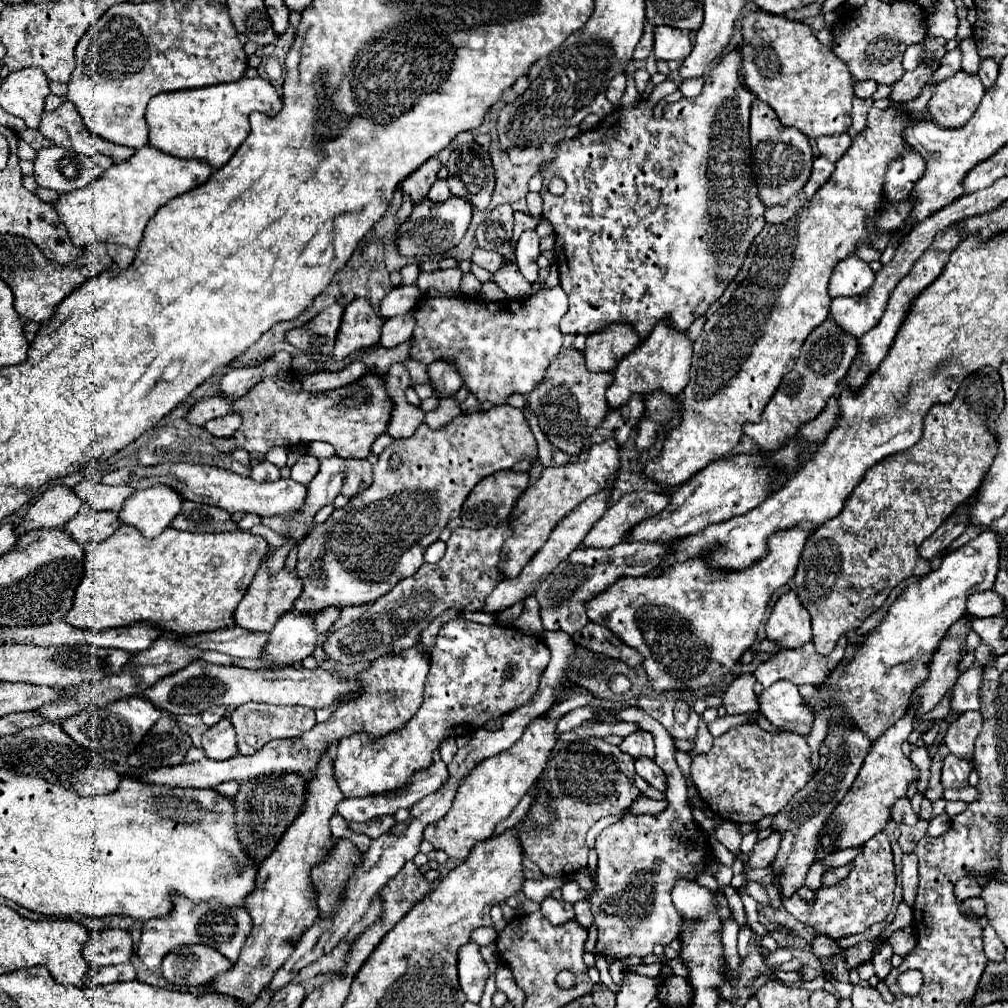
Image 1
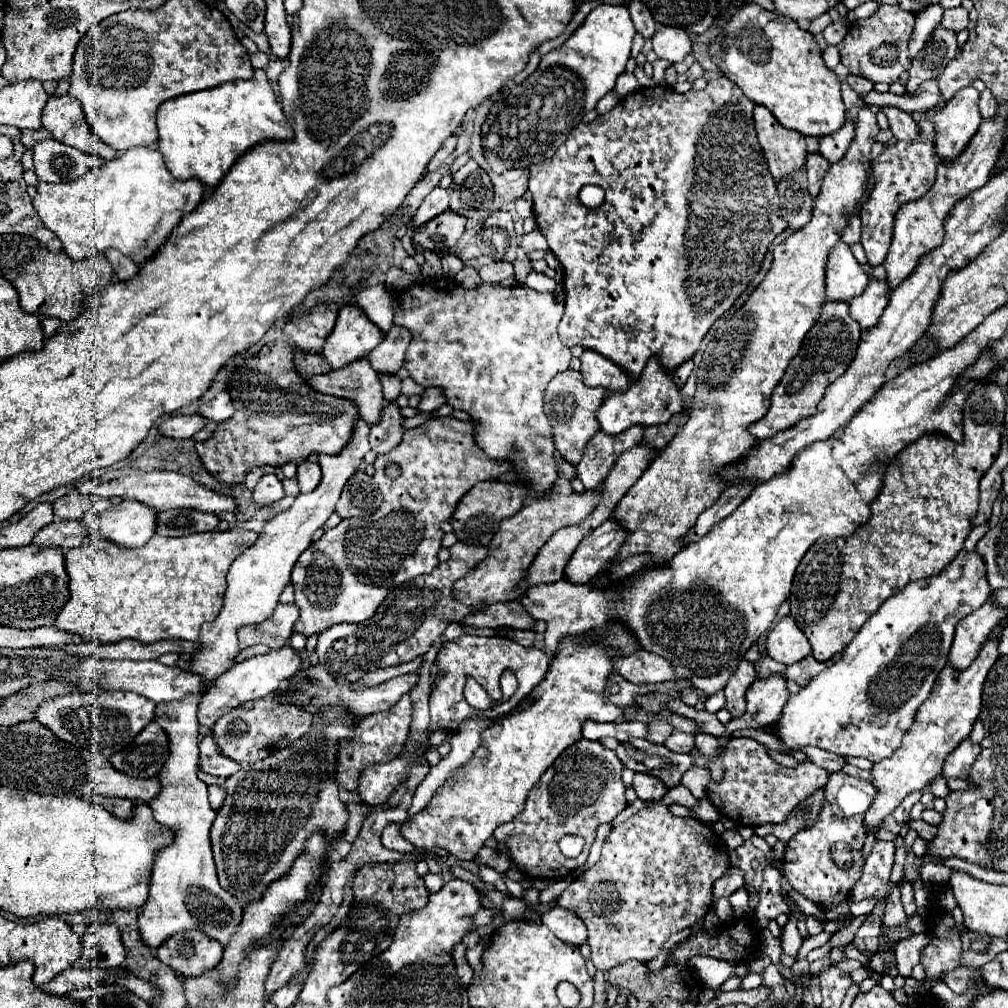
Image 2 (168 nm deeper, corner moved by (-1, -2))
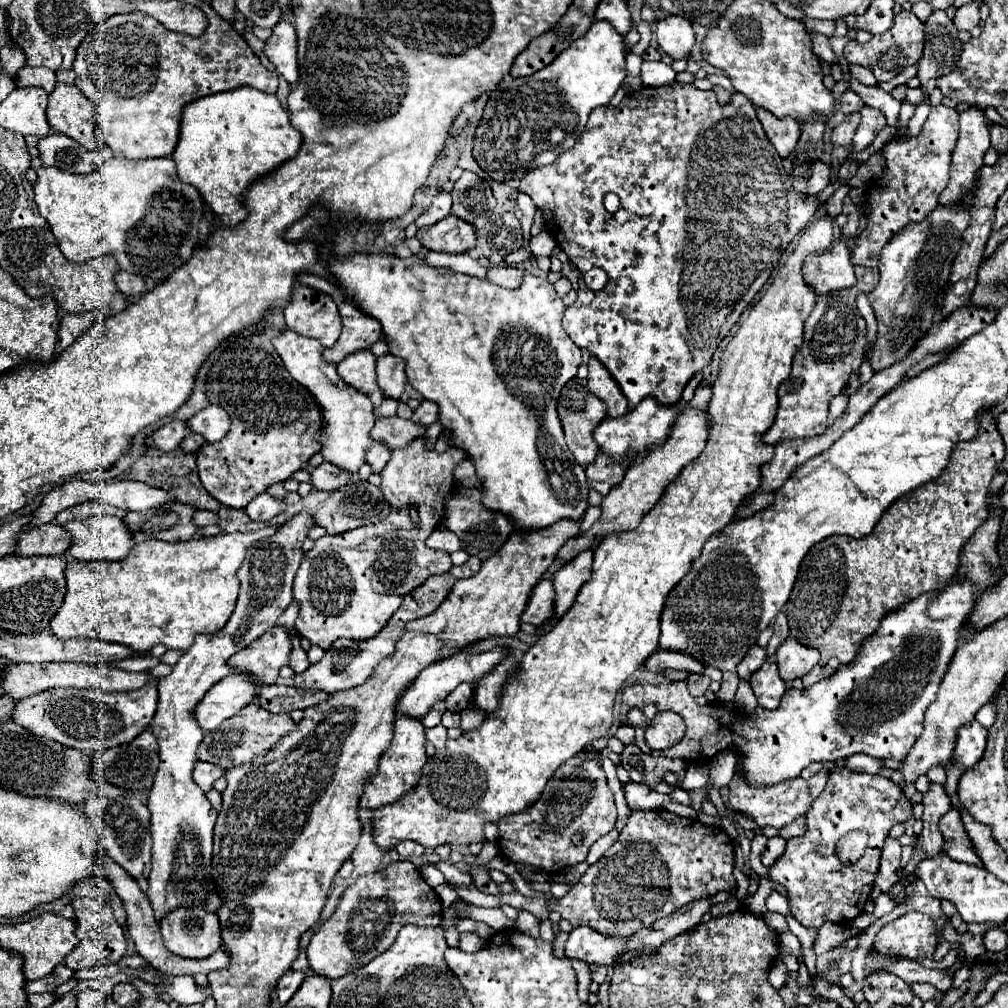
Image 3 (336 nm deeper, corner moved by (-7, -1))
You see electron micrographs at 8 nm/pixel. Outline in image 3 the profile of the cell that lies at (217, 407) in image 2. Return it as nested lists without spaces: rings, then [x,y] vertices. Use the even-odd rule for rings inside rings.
[[[208,406],[186,422],[190,432],[204,436],[208,444],[218,442],[230,430],[230,416],[220,406]]]

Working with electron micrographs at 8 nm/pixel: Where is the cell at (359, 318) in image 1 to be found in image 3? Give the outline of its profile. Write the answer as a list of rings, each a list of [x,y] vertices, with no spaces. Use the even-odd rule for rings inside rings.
[[[342,302],[338,306],[338,312],[342,316],[342,334],[334,346],[324,348],[324,352],[322,352],[322,358],[326,362],[334,362],[334,364],[344,360],[352,352],[370,348],[374,342],[378,342],[382,338],[380,322],[366,316],[354,304]]]

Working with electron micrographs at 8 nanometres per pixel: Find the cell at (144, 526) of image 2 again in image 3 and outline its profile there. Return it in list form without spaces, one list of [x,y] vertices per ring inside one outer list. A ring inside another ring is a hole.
[[[92,516],[66,522],[62,528],[72,536],[66,556],[72,560],[116,562],[130,554],[134,542],[120,516]]]

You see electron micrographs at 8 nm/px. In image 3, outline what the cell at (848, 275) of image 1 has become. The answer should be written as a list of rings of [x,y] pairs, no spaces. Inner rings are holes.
[[[842,240],[832,242],[824,254],[810,254],[804,258],[802,274],[804,282],[808,282],[816,294],[844,290],[856,284],[854,266],[850,264],[850,250]]]

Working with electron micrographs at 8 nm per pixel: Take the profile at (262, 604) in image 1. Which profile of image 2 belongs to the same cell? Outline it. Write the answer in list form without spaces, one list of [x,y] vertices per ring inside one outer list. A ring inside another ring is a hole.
[[[278,603],[270,619],[264,619],[258,623],[258,627],[240,627],[238,629],[238,639],[240,639],[240,651],[264,643],[272,649],[282,647],[290,635],[292,635],[292,625],[298,619],[298,607],[294,603]]]

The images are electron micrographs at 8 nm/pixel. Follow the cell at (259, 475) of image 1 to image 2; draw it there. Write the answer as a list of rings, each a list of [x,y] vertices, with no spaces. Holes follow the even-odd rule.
[[[274,473],[262,475],[258,485],[254,487],[254,495],[252,495],[254,503],[258,503],[258,505],[270,505],[270,503],[274,503],[274,501],[278,501],[282,497],[284,497],[282,483]]]

